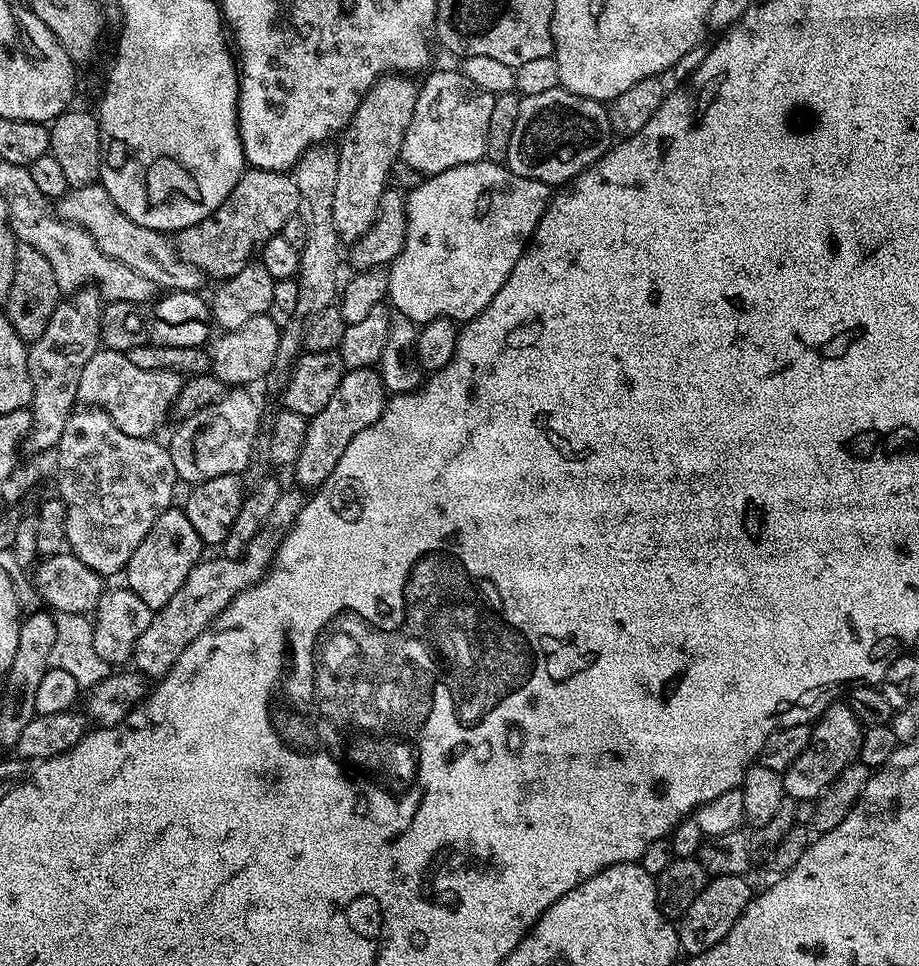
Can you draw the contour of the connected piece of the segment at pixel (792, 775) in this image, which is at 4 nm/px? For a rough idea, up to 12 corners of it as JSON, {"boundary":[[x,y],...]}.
{"boundary":[[829,703],[783,773],[785,797],[819,800],[857,763],[864,728]]}

